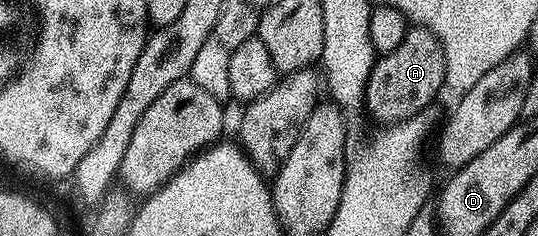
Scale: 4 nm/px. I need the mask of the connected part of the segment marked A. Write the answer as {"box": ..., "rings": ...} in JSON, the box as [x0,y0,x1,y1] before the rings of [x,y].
{"box":[364,26,446,125],"rings":[[[411,26],[400,45],[383,54],[375,62],[368,77],[364,111],[367,111],[378,125],[411,119],[433,104],[430,102],[437,97],[438,90],[443,90],[445,81],[446,62],[440,41],[427,27]]]}

